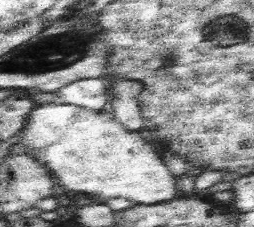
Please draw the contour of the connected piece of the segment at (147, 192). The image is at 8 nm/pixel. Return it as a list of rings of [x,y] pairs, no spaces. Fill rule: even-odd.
[[[52,101],[37,106],[29,114],[29,119],[23,124],[21,134],[19,143],[27,148],[29,156],[34,156],[41,165],[46,167],[49,174],[53,173],[66,191],[97,194],[107,201],[111,198],[124,198],[134,205],[141,204],[142,206],[167,204],[185,195],[179,191],[179,175],[171,174],[169,167],[163,162],[164,157],[155,151],[153,141],[150,144],[140,132],[125,129],[112,113],[89,111]]]

